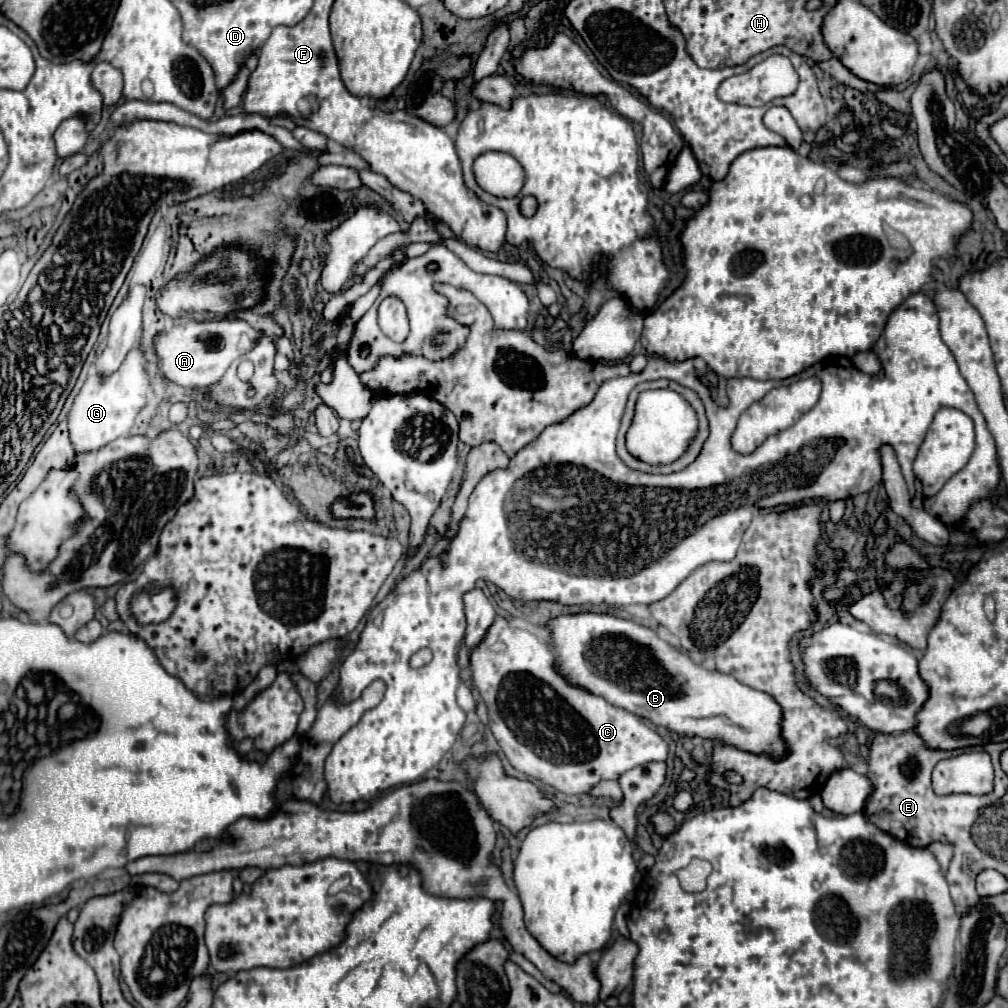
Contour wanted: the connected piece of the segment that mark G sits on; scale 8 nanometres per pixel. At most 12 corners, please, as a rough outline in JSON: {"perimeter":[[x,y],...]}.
{"perimeter":[[141,345],[91,375],[67,415],[75,455],[129,433],[147,401]]}

